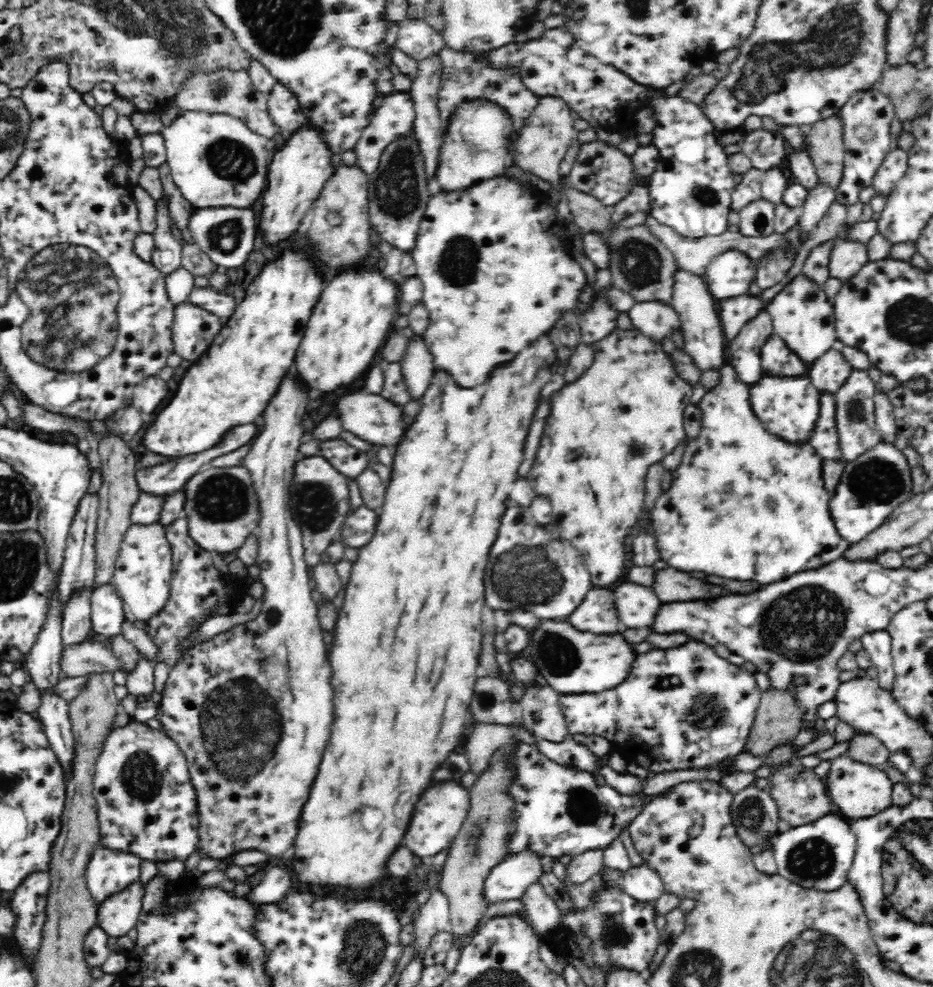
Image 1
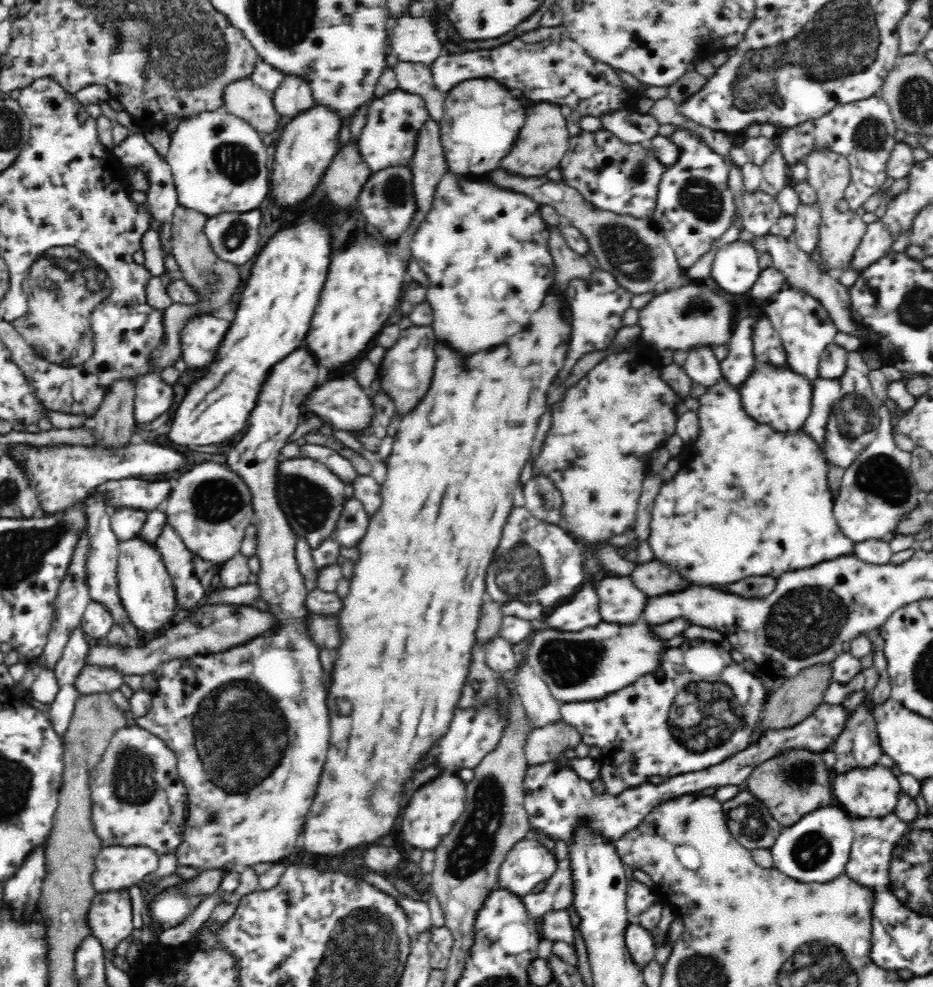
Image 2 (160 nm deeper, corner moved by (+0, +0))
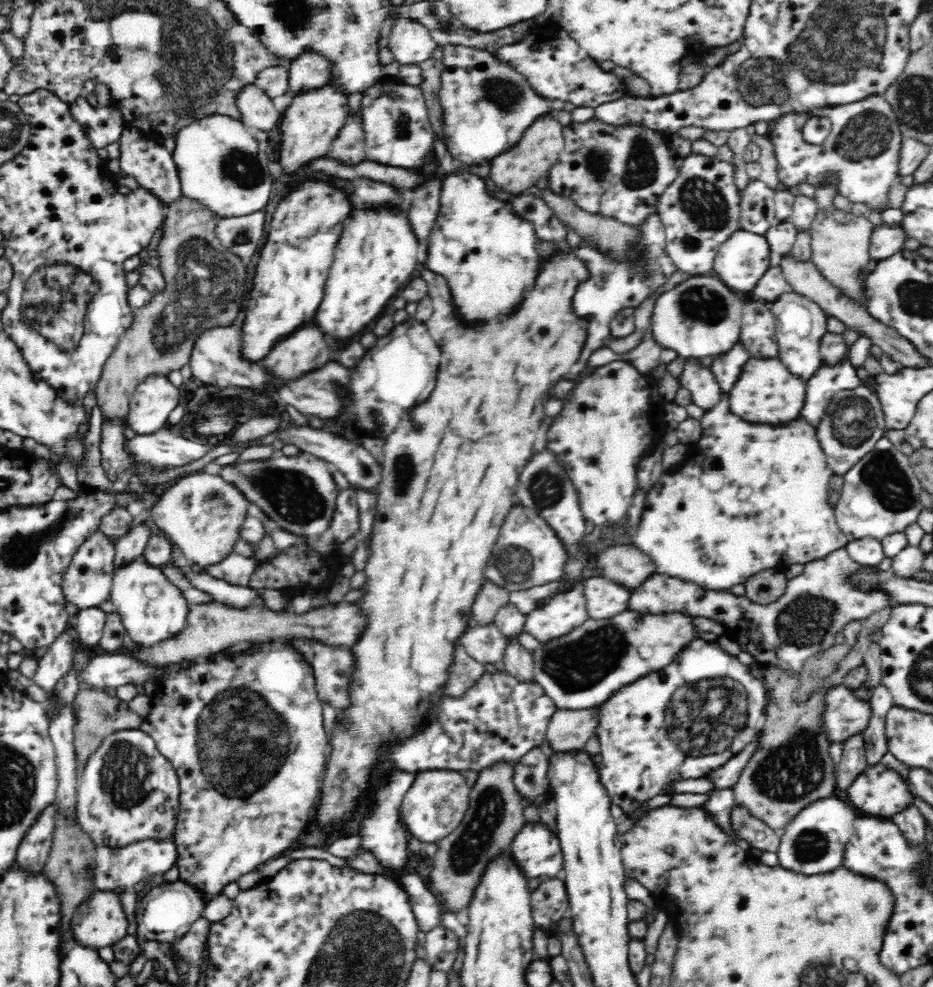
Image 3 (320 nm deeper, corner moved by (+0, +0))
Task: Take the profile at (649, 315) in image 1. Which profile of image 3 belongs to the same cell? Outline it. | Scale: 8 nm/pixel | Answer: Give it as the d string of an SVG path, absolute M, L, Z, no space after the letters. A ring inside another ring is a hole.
M698 274L656 298L652 308L650 332L662 348L678 352L684 358L704 358L728 352L740 336L742 302L712 274Z

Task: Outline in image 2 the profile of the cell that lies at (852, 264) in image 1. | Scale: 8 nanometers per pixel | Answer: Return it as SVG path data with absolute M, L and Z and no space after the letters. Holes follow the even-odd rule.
M872 222L868 224L864 236L862 236L858 248L854 250L854 256L848 264L849 270L860 272L874 264L876 260L880 260L888 254L889 246L894 242L890 237L888 229L881 222Z

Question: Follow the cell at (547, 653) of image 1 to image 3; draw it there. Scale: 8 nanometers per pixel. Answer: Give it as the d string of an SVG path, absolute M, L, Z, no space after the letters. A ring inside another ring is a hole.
M630 609L628 612L622 612L622 616L615 616L611 619L586 620L572 632L551 638L540 643L536 650L530 651L534 660L534 681L543 688L544 693L552 700L557 710L576 711L598 708L628 684L633 684L649 673L671 664L674 655L692 639L695 639L694 630L692 630L690 618L684 614L644 616Z

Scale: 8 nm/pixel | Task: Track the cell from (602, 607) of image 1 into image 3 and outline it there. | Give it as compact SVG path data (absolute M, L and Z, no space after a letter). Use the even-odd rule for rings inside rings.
M584 582L570 588L566 594L556 594L540 608L526 615L524 632L534 636L540 643L564 636L590 620Z

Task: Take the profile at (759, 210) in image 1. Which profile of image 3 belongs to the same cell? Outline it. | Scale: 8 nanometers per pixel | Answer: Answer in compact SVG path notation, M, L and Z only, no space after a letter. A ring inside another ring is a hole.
M760 179L752 180L742 190L740 201L740 228L759 236L781 224L775 212L775 191Z

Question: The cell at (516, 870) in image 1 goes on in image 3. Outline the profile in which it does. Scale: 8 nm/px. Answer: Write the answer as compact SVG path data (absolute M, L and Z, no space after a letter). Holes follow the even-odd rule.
M528 822L514 836L509 856L526 880L558 877L563 870L559 839L542 822Z

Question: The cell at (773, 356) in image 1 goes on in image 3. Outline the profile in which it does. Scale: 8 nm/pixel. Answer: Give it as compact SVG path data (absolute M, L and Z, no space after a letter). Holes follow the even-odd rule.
M752 302L744 306L740 342L750 350L752 358L776 358L778 342L770 302Z

